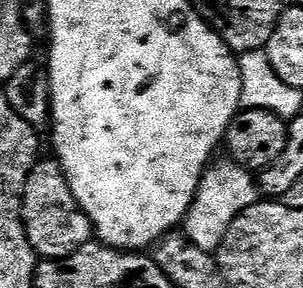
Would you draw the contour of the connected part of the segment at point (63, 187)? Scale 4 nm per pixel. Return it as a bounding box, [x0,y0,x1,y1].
[22,162,94,260]

